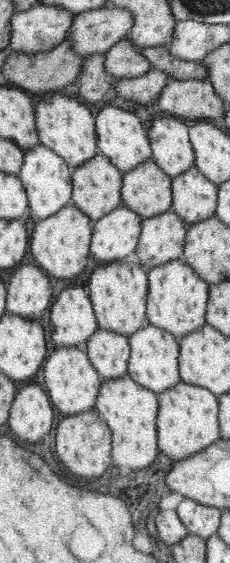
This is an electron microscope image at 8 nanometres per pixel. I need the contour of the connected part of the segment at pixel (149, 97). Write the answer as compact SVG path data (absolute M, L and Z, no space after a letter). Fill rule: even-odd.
M151 68L146 74L117 80L114 90L127 100L149 106L159 99L162 89L169 81L170 74Z

